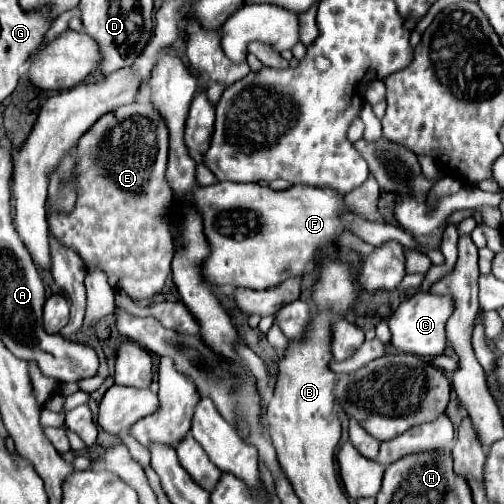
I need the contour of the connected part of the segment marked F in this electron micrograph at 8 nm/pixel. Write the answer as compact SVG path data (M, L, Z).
M216 182L212 186L196 186L192 190L192 206L202 216L206 242L210 254L202 264L202 276L214 286L230 284L234 288L264 290L280 284L290 276L302 276L312 272L316 266L316 254L322 246L332 244L346 226L340 222L338 214L344 212L342 196L334 190L320 190L304 184L290 186L288 190L276 192L260 184L240 184L240 182Z

